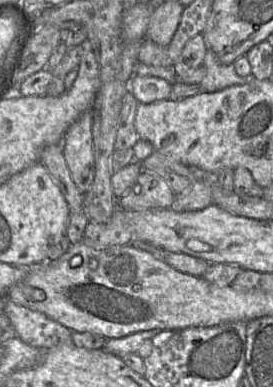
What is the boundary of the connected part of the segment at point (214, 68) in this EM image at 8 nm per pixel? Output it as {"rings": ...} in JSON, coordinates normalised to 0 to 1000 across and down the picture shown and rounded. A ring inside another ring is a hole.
{"rings":[[[762,129],[747,150],[755,191],[729,222],[740,238],[795,238],[853,220],[886,220],[934,202],[927,191],[908,199],[875,196],[853,165],[802,163],[791,142]]]}

